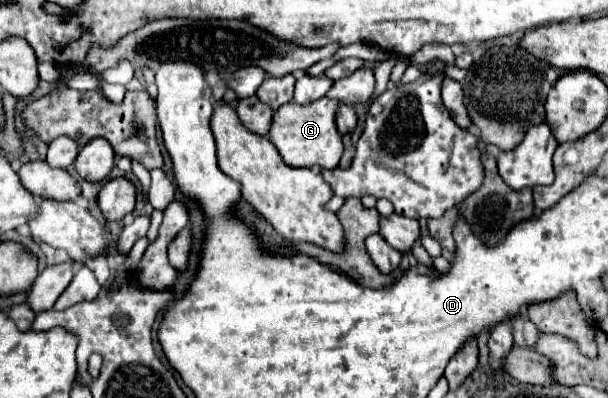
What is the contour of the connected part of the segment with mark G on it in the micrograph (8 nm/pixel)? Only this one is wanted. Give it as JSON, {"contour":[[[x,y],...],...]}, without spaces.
{"contour":[[[329,97],[317,99],[309,105],[299,105],[295,101],[285,103],[273,115],[269,139],[277,147],[279,155],[289,167],[321,167],[335,169],[343,155],[343,141],[335,127],[335,111],[339,101]]]}

